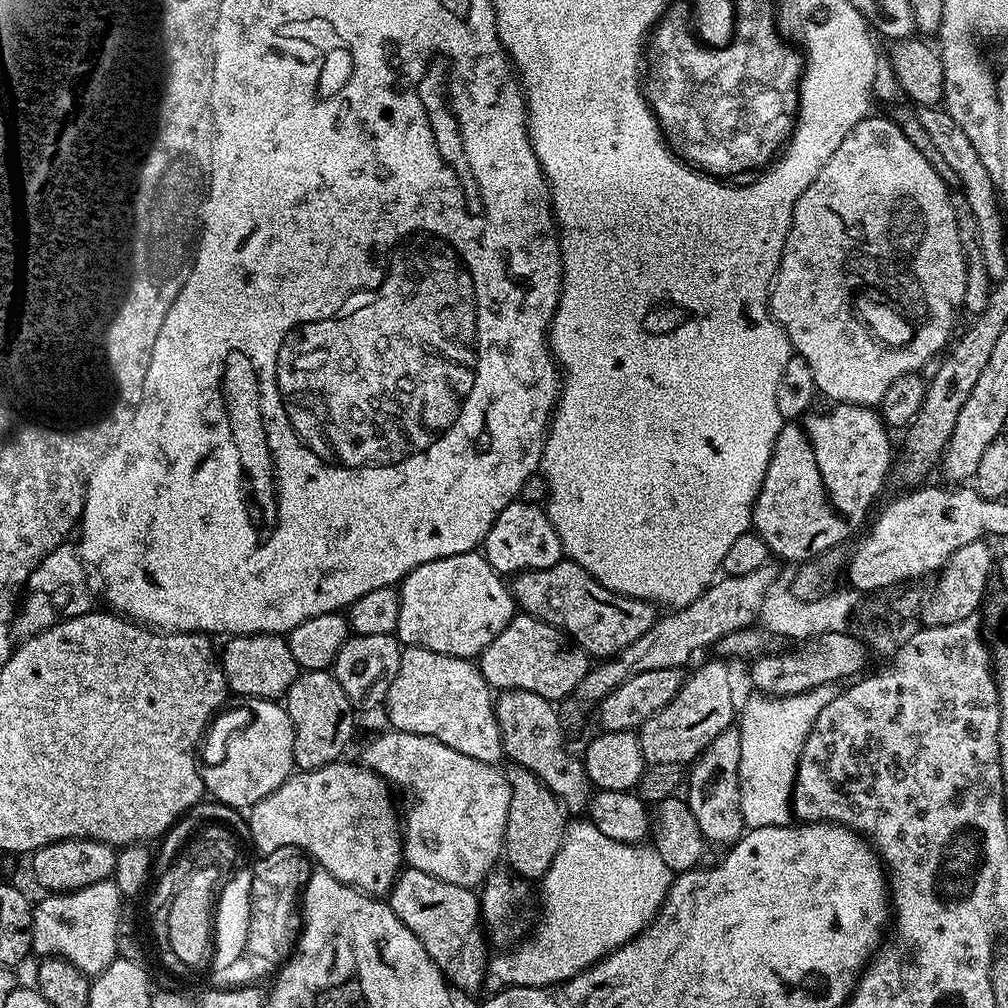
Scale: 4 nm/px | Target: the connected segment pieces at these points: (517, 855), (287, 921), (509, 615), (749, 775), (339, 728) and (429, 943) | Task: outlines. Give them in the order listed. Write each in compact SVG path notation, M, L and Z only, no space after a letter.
M518 765L506 770L508 784L512 787L512 805L507 815L504 835L504 856L508 865L521 879L541 879L560 849L566 831L566 819L557 798L541 784L531 771Z
M279 848L263 853L259 859L251 865L253 882L249 937L241 956L218 974L219 983L224 986L255 985L264 980L263 976L271 977L278 966L291 956L300 935L302 893L310 875L309 861L299 848Z
M479 551L454 554L418 566L398 585L400 605L394 633L396 639L401 645L410 648L429 648L447 656L479 657L484 648L490 646L490 642L494 642L498 634L502 634L502 630L512 621L517 611L509 585L500 580L503 580L501 573L493 570Z
M823 684L793 696L756 694L745 708L743 705L738 716L742 738L740 809L748 828L782 826L793 819L792 787L804 743L818 714L834 702L837 691L836 684Z
M301 671L282 697L294 726L294 765L299 771L309 772L327 764L335 764L348 748L352 731L356 728L354 705L346 698L346 690L338 686L331 671Z
M405 867L392 885L386 903L422 942L422 946L426 946L426 954L434 958L444 979L457 993L479 993L483 989L490 951L480 919L480 903L473 889L454 886L430 874L422 874L422 870Z

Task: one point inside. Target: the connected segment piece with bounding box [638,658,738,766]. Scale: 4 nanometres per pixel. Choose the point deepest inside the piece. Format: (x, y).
(704, 706)

